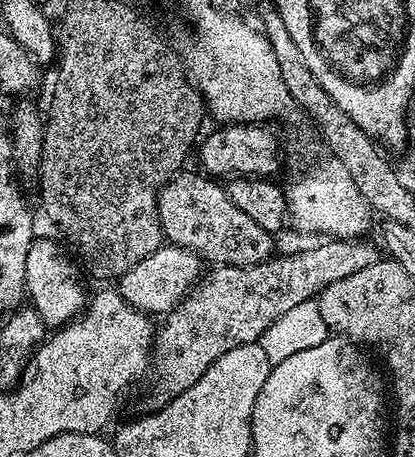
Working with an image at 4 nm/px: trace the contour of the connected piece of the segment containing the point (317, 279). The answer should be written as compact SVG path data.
M330 238L322 240L319 246L311 250L298 250L295 254L271 256L267 260L254 263L251 266L215 265L209 272L203 273L187 294L170 309L161 319L160 325L154 331L152 347L152 370L158 373L158 379L150 390L150 395L142 402L142 410L153 412L164 408L180 392L192 388L200 376L224 352L232 352L232 348L243 346L249 342L258 342L262 333L271 326L284 312L296 308L296 304L309 302L328 284L344 280L344 276L353 276L363 268L380 261L380 254L372 243L362 238Z

